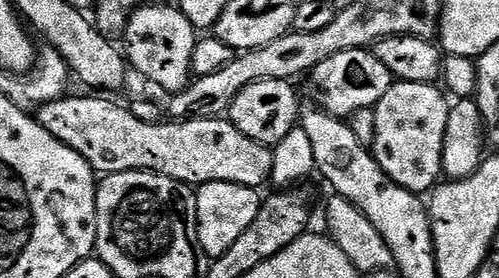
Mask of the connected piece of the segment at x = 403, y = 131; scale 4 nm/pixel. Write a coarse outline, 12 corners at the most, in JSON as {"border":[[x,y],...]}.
{"border":[[397,80],[370,152],[417,195],[442,177],[450,110],[436,83]]}

